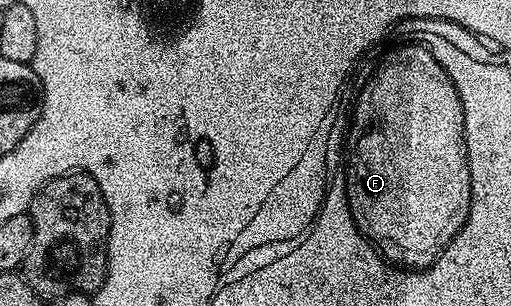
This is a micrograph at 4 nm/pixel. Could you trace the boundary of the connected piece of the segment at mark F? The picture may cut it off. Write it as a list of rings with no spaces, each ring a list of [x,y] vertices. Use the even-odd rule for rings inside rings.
[[[424,45],[417,47],[397,47],[393,55],[383,62],[377,72],[365,83],[365,88],[357,95],[357,104],[353,107],[353,124],[349,127],[349,164],[343,168],[345,176],[345,196],[349,202],[349,212],[355,221],[355,225],[361,230],[361,234],[389,260],[390,263],[406,269],[426,268],[431,266],[436,259],[447,249],[450,241],[457,236],[459,229],[467,221],[467,213],[471,209],[471,173],[469,172],[469,158],[467,157],[467,145],[465,144],[465,114],[463,113],[463,101],[459,101],[459,93],[451,81],[451,77],[435,61],[435,57]],[[405,235],[409,235],[409,243],[417,247],[417,255],[409,252],[405,244]]]

